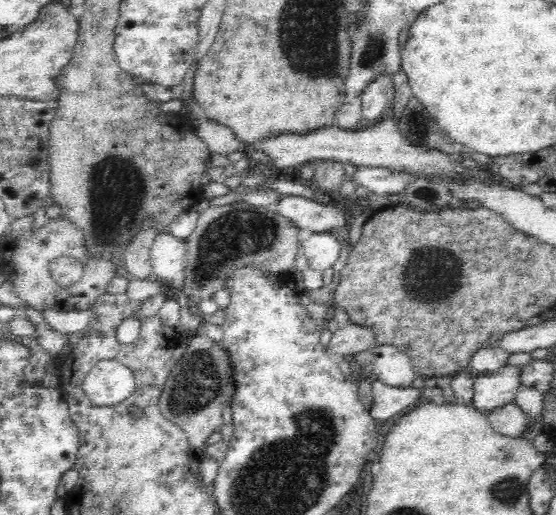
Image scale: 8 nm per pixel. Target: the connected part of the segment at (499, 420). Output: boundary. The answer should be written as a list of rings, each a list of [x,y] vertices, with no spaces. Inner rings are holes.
[[[515,401],[502,407],[496,407],[486,417],[489,419],[494,431],[512,439],[525,439],[524,435],[540,423],[538,418],[534,418],[530,414],[526,415]]]

